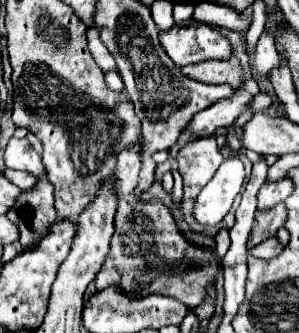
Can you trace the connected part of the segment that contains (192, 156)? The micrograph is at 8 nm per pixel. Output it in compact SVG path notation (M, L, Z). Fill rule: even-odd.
M213 135L213 137L205 137L205 139L195 139L195 141L189 141L181 151L179 151L179 157L177 157L177 161L179 161L179 173L181 173L181 177L183 177L183 187L185 187L185 193L183 193L183 217L185 217L185 221L191 225L191 229L193 231L201 231L201 233L209 233L209 235L215 235L219 229L223 229L223 227L231 227L235 221L235 209L239 207L239 199L233 203L233 207L231 207L231 211L225 215L225 219L223 219L223 223L217 223L215 227L207 227L207 225L201 225L195 217L193 217L193 205L195 205L195 199L197 199L197 195L201 193L201 189L211 181L211 177L215 175L215 171L219 169L219 165L225 161L225 157L219 153L219 145L217 145L217 135Z

